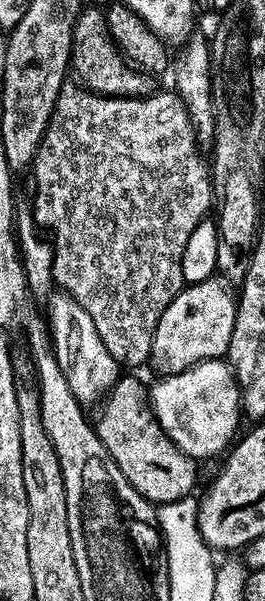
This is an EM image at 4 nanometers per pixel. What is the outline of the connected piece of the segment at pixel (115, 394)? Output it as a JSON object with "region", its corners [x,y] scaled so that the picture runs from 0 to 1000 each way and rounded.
{"region":[[[509,622],[453,624],[404,652],[400,669],[404,674],[377,682],[374,694],[355,694],[351,710],[396,749],[411,749],[426,769],[442,769],[457,789],[487,795],[502,815],[517,815],[517,822],[589,842],[725,824],[740,817],[740,767],[694,755],[634,729],[566,677],[547,676],[547,639],[540,646]]]}

